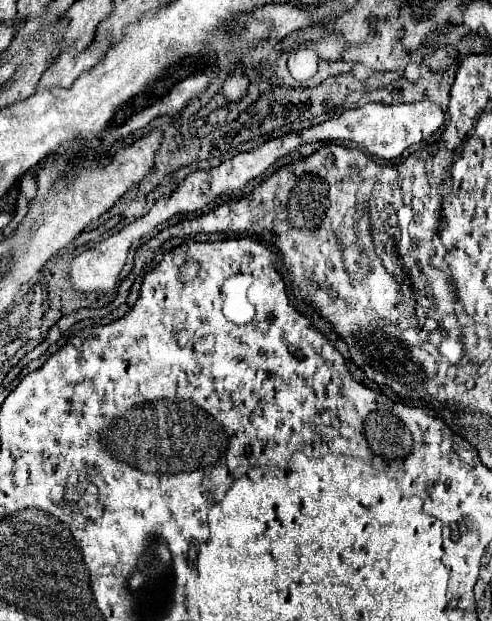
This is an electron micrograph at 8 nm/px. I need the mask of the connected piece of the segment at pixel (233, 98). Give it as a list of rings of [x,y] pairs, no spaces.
[[[233,70],[233,74],[229,74],[223,82],[223,94],[227,102],[239,102],[247,92],[247,86],[249,86],[247,76],[241,74],[241,70]]]

